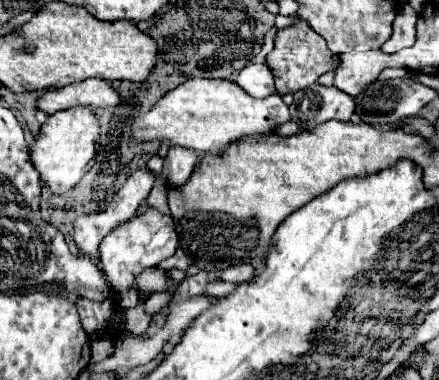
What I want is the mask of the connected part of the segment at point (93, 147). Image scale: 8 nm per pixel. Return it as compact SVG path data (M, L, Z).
M74 106L48 116L40 134L36 136L30 156L42 180L50 186L50 190L54 194L64 194L70 188L74 188L80 182L80 178L92 168L98 144L100 144L100 122L96 112L88 106Z

